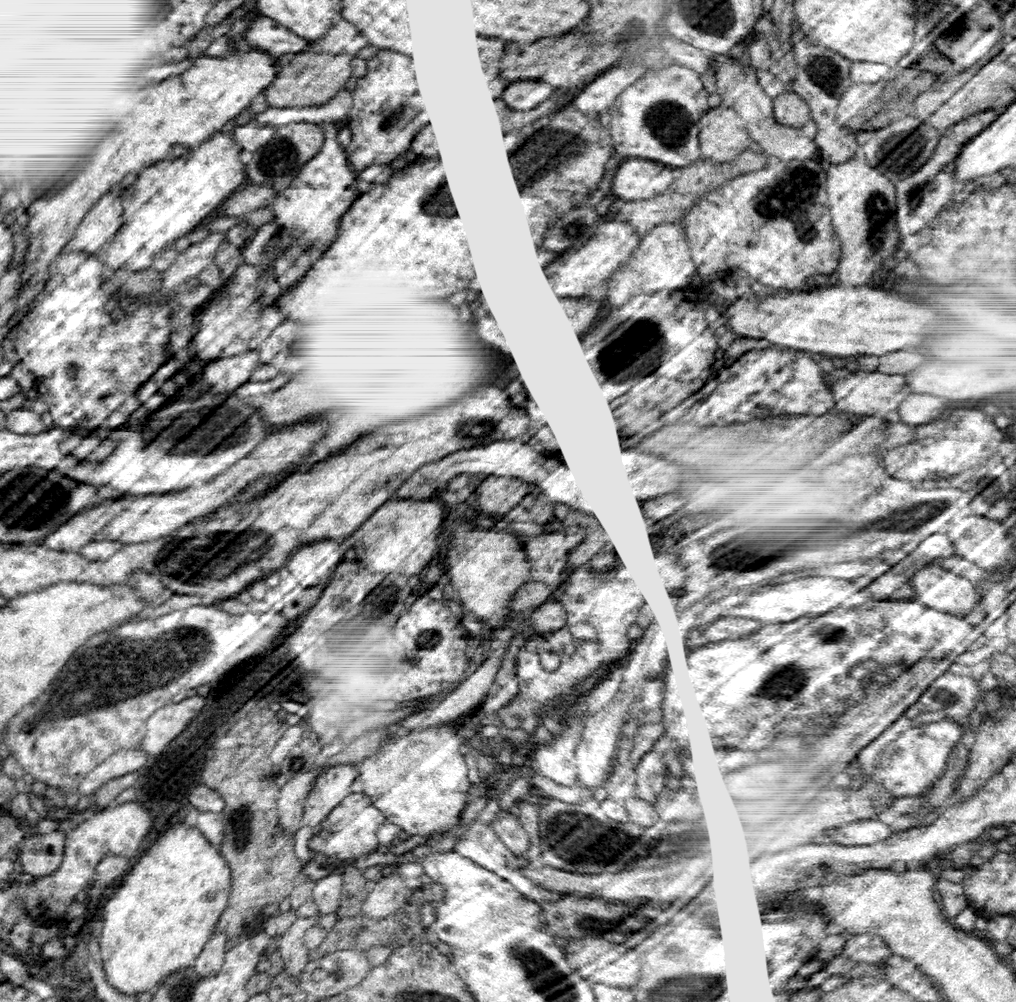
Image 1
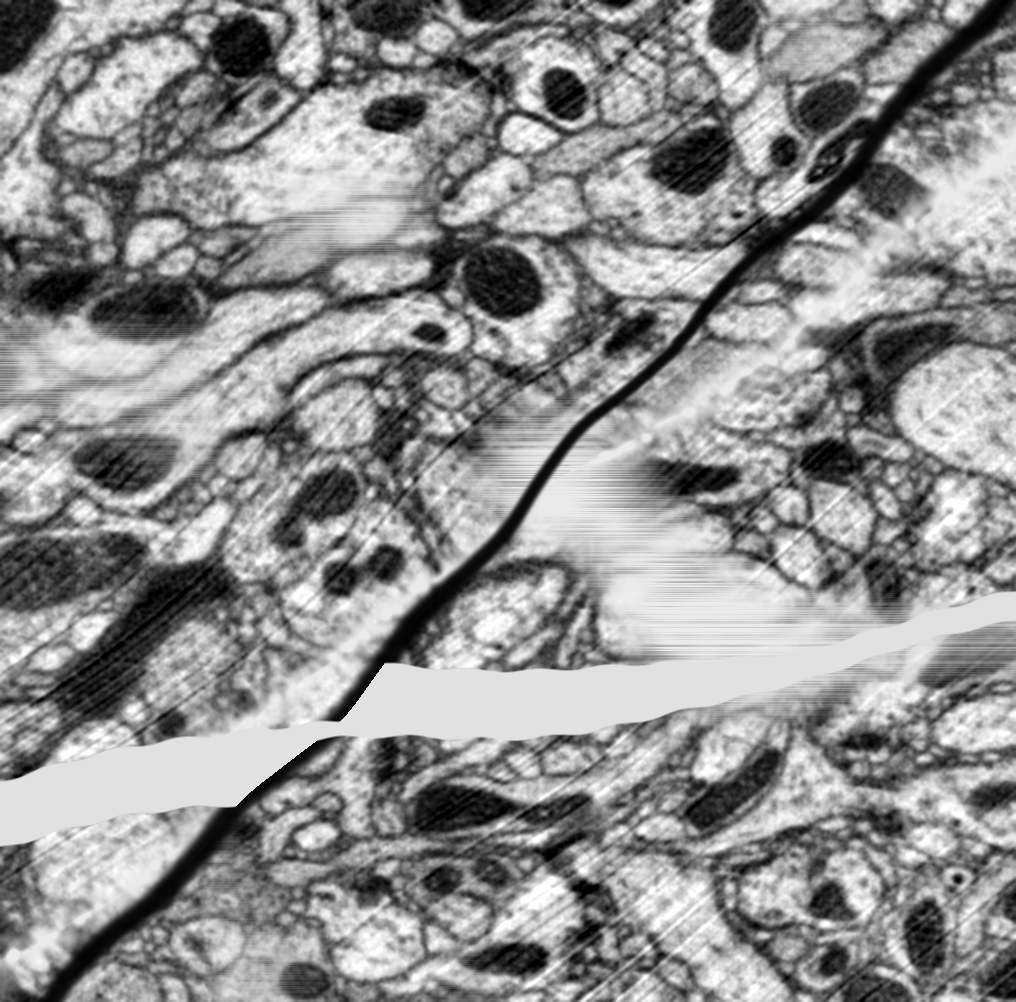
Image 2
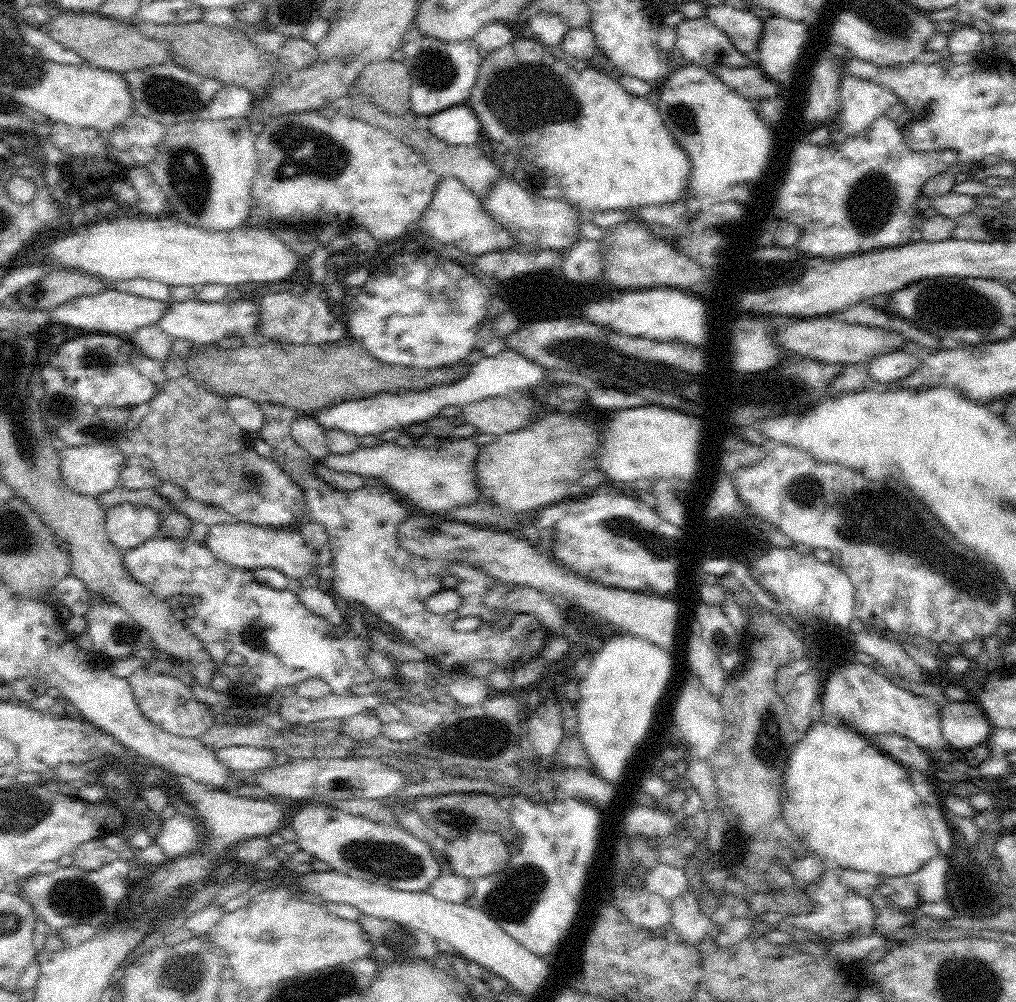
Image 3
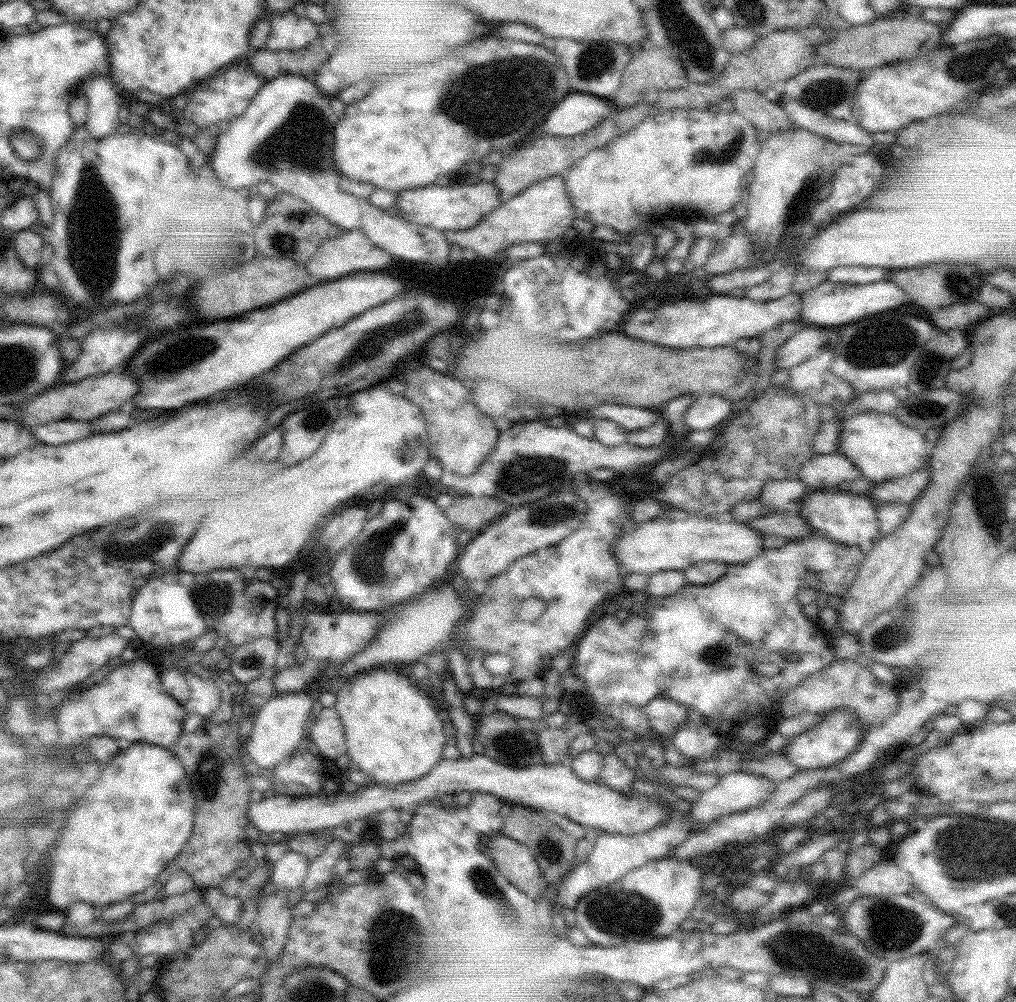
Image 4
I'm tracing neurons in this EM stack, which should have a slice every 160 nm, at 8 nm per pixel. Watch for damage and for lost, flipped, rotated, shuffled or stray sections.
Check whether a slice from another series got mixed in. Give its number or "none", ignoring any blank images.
none

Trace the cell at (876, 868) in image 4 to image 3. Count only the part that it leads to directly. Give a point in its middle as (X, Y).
(90, 856)

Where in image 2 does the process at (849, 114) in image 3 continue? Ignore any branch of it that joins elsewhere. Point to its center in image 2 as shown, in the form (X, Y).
(76, 68)

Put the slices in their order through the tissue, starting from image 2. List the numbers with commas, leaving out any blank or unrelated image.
2, 1, 3, 4

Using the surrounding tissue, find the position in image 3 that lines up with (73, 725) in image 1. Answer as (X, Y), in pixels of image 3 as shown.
(925, 581)

